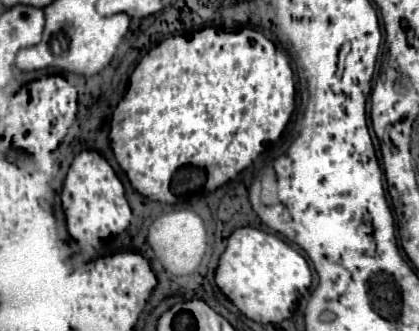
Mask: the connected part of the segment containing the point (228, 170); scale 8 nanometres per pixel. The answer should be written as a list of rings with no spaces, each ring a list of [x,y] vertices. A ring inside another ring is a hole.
[[[205,27],[189,38],[187,36],[167,38],[143,56],[143,60],[137,64],[137,68],[131,74],[131,84],[129,84],[125,98],[117,104],[117,108],[113,112],[111,134],[109,134],[111,148],[115,154],[115,160],[127,174],[131,186],[141,196],[147,196],[151,200],[165,202],[165,204],[175,204],[175,200],[171,200],[171,194],[175,196],[175,192],[171,192],[171,190],[175,190],[175,176],[179,176],[179,168],[199,168],[199,172],[203,172],[203,194],[221,188],[225,182],[235,178],[243,168],[247,168],[265,150],[267,144],[275,142],[281,136],[281,132],[285,130],[285,126],[291,118],[293,106],[295,106],[293,98],[295,98],[295,82],[293,82],[291,66],[289,66],[287,58],[273,46],[273,42],[269,42],[261,32],[257,32],[253,28]]]

